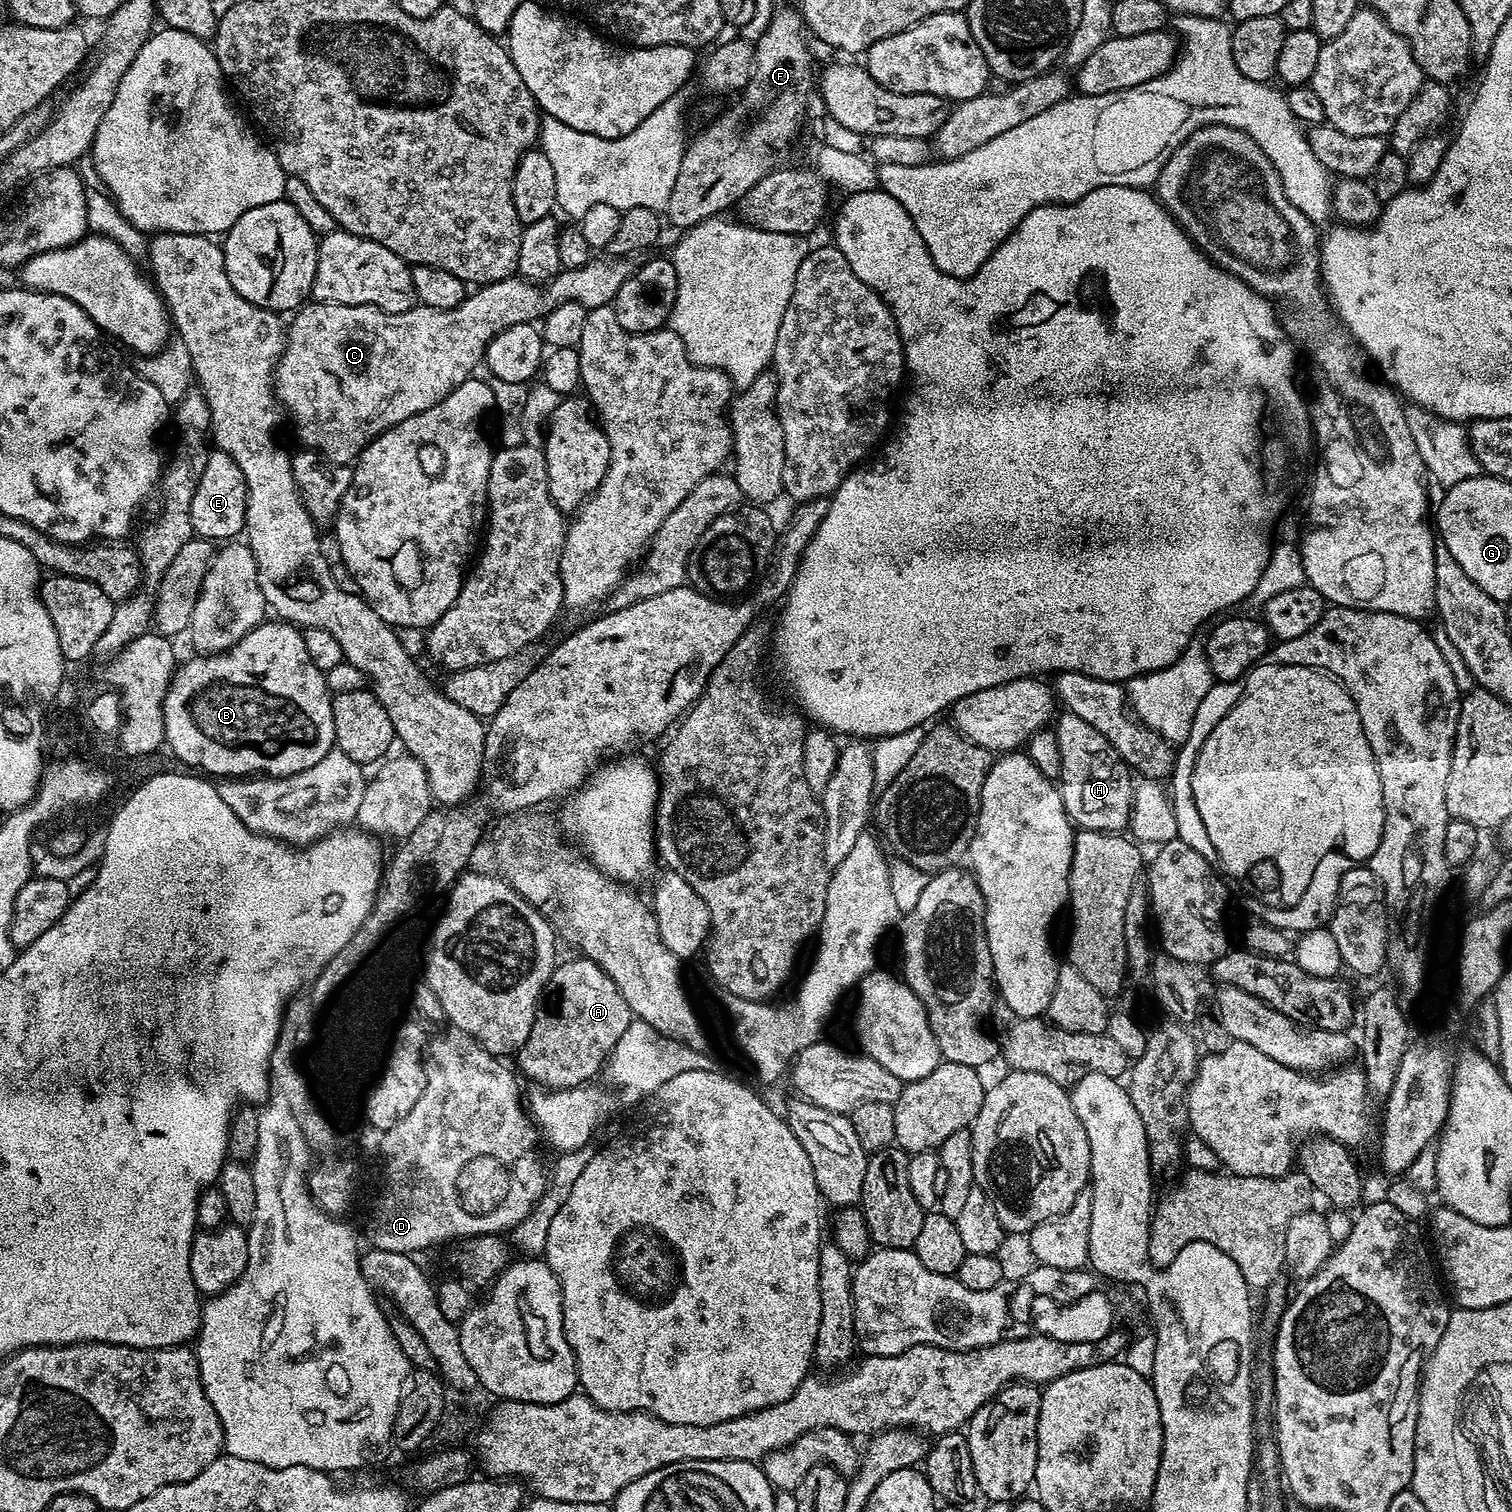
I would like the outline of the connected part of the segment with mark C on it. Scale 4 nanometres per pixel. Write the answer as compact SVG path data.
M609 255L608 260L599 260L593 258L581 268L566 268L557 271L553 280L547 281L546 286L539 283L521 278L513 274L507 276L504 280L499 280L493 284L486 284L475 289L473 294L465 295L464 301L454 308L426 308L423 306L414 306L405 312L383 312L381 308L374 306L346 306L345 304L321 304L319 302L308 302L303 305L291 317L290 323L286 328L286 347L280 359L276 361L276 370L274 373L274 387L276 389L277 401L292 415L292 424L296 427L296 436L301 440L305 449L315 449L326 460L332 464L351 465L359 457L364 448L375 438L380 436L386 430L398 426L398 422L406 422L406 418L414 418L414 414L422 414L422 410L430 410L442 402L462 382L473 379L476 367L481 367L484 352L488 349L488 343L502 330L506 330L515 324L530 324L543 321L544 317L549 316L558 306L563 304L580 304L582 307L591 309L596 307L606 307L611 305L616 299L618 290L622 290L622 282L636 273L638 264L635 259L626 256Z

